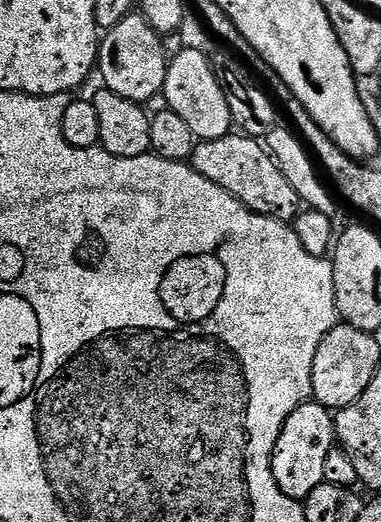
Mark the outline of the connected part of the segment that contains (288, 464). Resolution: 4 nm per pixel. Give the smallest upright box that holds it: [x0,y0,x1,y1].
[273,401,338,500]

